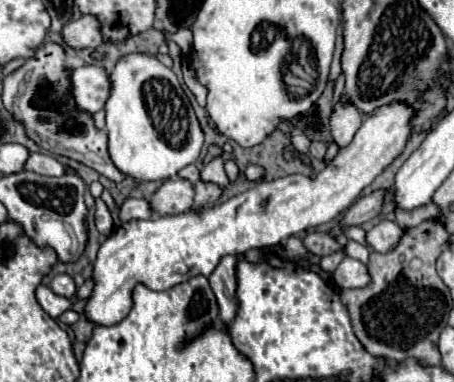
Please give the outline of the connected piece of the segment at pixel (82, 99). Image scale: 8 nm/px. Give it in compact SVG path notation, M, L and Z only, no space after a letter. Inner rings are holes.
M85 65L73 69L73 95L79 109L87 109L89 113L97 113L105 107L105 101L111 93L109 73L103 67Z

